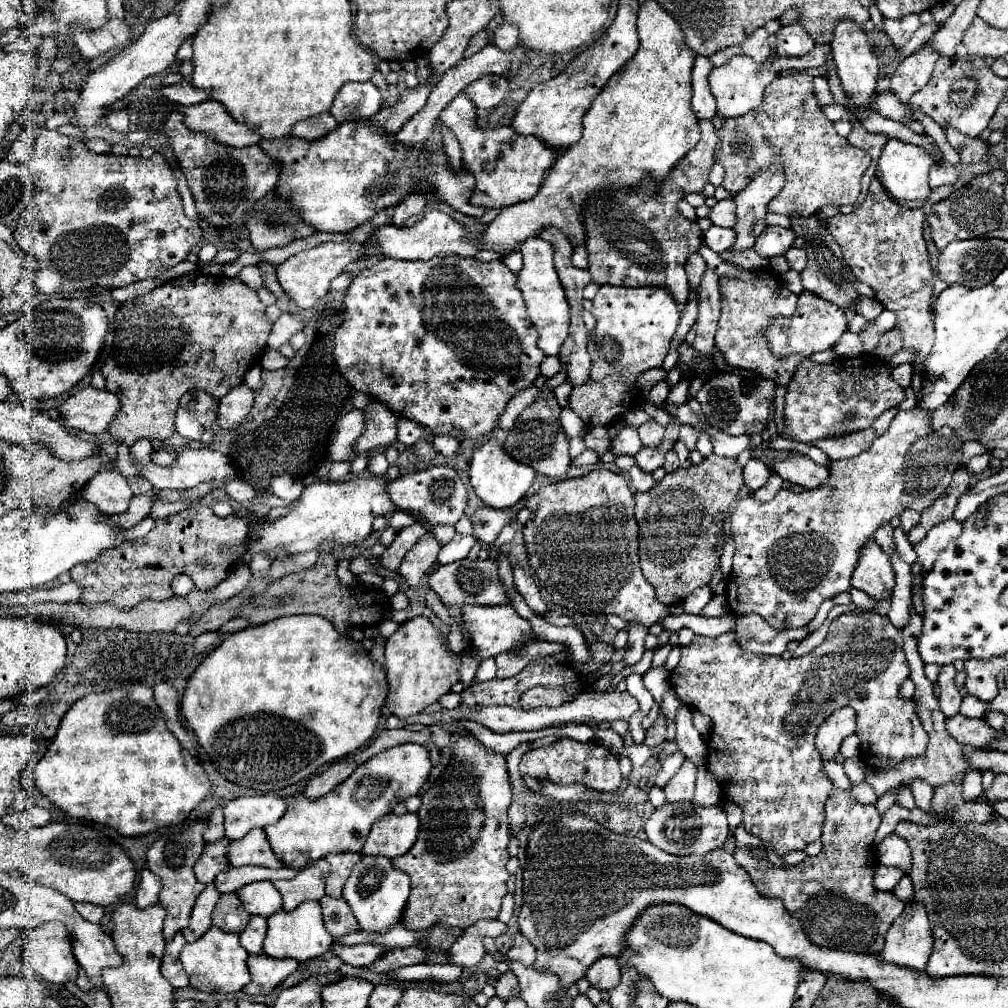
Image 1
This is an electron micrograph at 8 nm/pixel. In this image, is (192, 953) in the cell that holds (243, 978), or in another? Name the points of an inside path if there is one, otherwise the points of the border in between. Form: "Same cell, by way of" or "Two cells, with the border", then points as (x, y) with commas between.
Same cell, by way of (218, 974), (200, 957)

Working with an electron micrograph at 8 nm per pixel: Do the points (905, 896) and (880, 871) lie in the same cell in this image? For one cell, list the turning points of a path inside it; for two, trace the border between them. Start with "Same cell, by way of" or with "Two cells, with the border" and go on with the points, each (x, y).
Two cells, with the border (892, 892), (895, 889), (895, 886), (897, 886), (897, 884), (899, 883), (899, 880), (901, 880), (901, 878), (904, 875)

